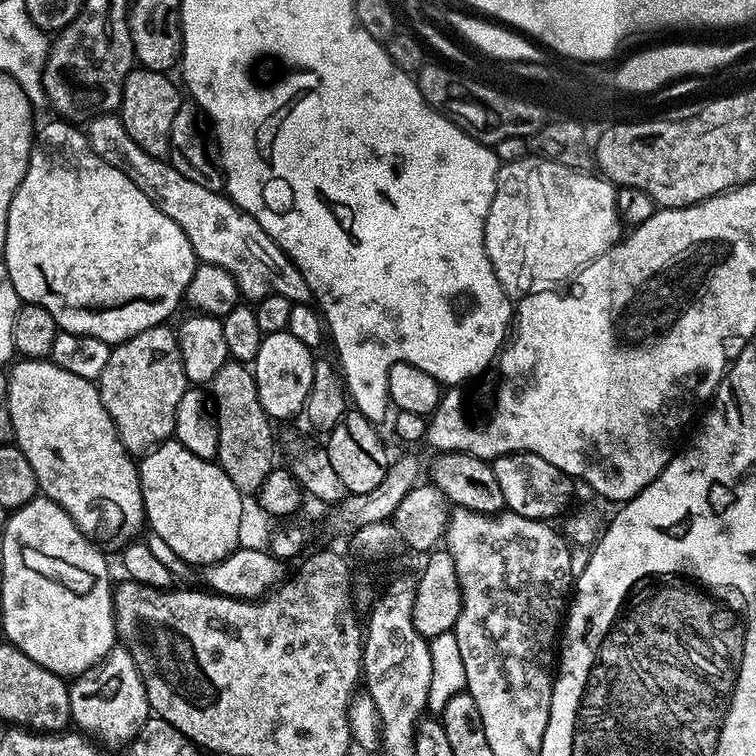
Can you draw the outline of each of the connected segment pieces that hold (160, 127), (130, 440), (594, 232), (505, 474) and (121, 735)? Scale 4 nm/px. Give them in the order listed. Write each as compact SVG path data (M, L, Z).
M136 66L124 80L124 93L118 109L120 121L126 126L130 138L134 138L134 142L138 142L138 146L151 156L167 157L172 146L174 118L182 103L181 89L178 84L176 89L172 78L163 72Z
M168 326L142 330L142 334L134 334L115 345L110 354L110 362L106 362L106 370L102 370L98 381L102 406L106 406L106 414L110 414L118 438L129 454L151 452L157 444L164 443L175 433L178 402L182 402L182 394L189 386L182 366L180 341L177 333L173 329L171 332Z
M529 154L521 160L500 165L494 202L490 202L484 227L484 245L498 282L509 297L519 298L533 291L532 280L567 281L575 277L581 268L614 247L622 236L620 228L616 188L611 180L600 174L567 168L540 154Z
M512 452L509 456L497 456L491 461L491 466L494 478L498 478L498 486L502 486L507 511L517 512L519 516L531 520L548 522L553 519L551 516L559 517L569 507L567 504L572 496L573 477L558 470L558 466L550 466L546 458L538 458L538 454L533 452Z
M123 646L113 647L96 667L89 668L83 675L75 677L68 684L68 697L72 711L71 723L93 737L101 736L96 737L101 741L128 742L139 737L150 715L144 679L136 669L134 658Z

